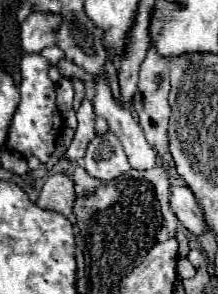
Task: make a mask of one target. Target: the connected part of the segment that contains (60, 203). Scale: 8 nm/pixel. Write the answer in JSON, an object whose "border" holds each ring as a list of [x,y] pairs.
{"border":[[[55,173],[45,181],[45,185],[39,193],[37,205],[41,209],[53,209],[53,211],[63,213],[75,225],[75,233],[79,233],[77,219],[73,215],[73,201],[75,201],[73,181],[65,173]]]}

